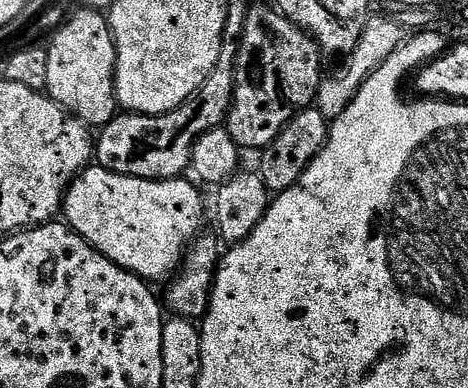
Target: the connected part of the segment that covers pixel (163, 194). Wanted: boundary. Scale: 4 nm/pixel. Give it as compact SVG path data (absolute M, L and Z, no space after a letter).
M90 166L83 168L69 184L63 201L63 220L96 252L101 252L111 262L141 277L142 281L164 281L178 271L187 249L198 239L197 231L205 220L205 204L201 201L200 190L189 178L148 180L115 174L100 166Z

